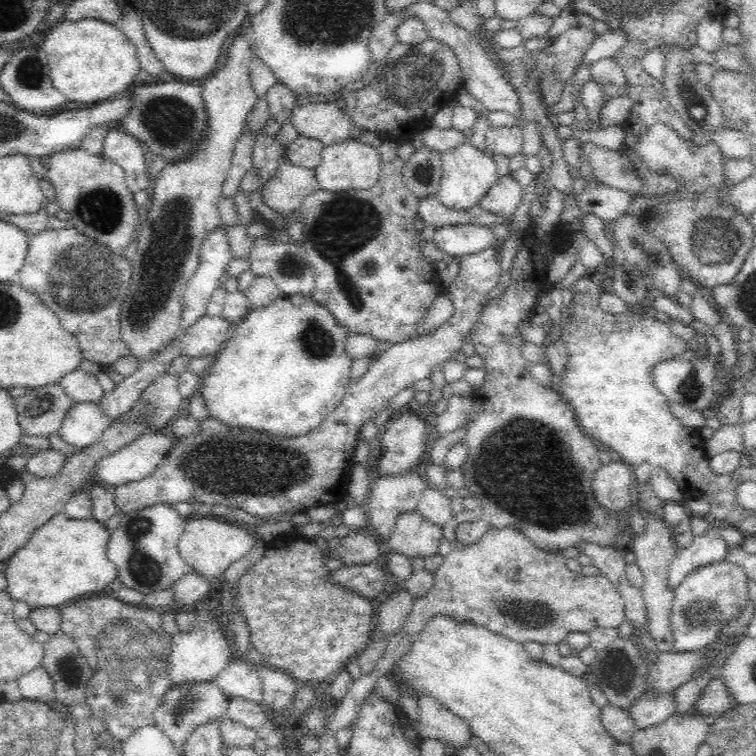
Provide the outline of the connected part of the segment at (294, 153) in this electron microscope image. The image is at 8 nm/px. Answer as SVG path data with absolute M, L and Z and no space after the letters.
M298 135L298 138L286 150L282 151L284 152L285 162L305 169L315 169L322 164L322 151L324 147L325 144L322 141Z

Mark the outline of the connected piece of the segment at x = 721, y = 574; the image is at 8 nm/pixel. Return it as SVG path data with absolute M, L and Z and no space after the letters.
M726 559L704 564L691 572L677 587L671 608L675 652L694 652L721 638L723 628L735 621L750 603L750 578L745 568Z

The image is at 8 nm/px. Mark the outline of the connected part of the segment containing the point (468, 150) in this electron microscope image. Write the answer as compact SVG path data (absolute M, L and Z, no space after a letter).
M466 142L455 149L443 152L442 178L437 199L440 204L452 211L471 211L474 207L480 207L479 202L499 179L496 159L493 155L484 155L471 142Z

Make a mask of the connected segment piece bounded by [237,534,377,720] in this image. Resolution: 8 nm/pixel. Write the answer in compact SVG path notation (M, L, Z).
M292 534L292 536L278 538L278 540L274 538L274 540L271 540L270 542L265 542L264 556L257 560L253 566L242 575L238 584L237 597L237 604L239 608L241 608L242 614L246 616L246 620L251 630L250 647L255 648L261 653L264 666L290 675L290 677L296 681L298 686L310 685L310 687L314 687L314 691L316 691L316 702L322 703L322 706L320 707L322 707L322 711L324 711L324 715L326 715L326 720L328 720L329 716L335 711L335 708L338 706L338 700L335 700L333 697L325 694L324 688L326 687L326 684L328 684L328 682L334 678L334 676L336 676L340 671L346 669L348 662L353 661L353 659L363 652L370 643L370 635L374 631L377 613L377 609L374 609L373 607L376 600L371 600L367 596L364 596L351 588L340 586L331 577L334 570L330 570L327 567L328 554L332 555L330 551L327 551L320 546L319 541L314 541L308 538L304 539L302 538L302 534L300 534L300 536L294 536L294 534Z

